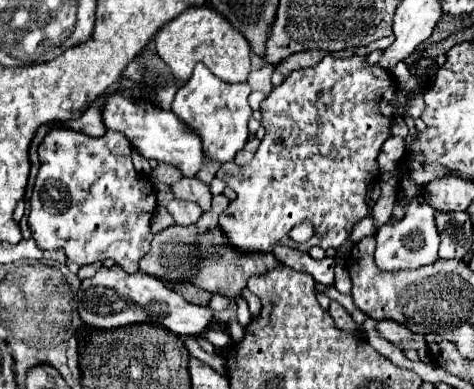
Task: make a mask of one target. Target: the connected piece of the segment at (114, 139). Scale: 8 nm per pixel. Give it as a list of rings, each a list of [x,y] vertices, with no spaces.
[[[66,127],[50,129],[38,147],[40,169],[30,199],[28,225],[32,239],[40,249],[62,249],[66,253],[66,267],[72,273],[78,273],[82,265],[104,261],[108,257],[124,267],[124,271],[136,273],[140,269],[138,261],[150,251],[150,241],[154,237],[150,231],[150,219],[156,209],[156,191],[152,181],[134,169],[130,153],[126,135],[118,131],[90,137]]]

